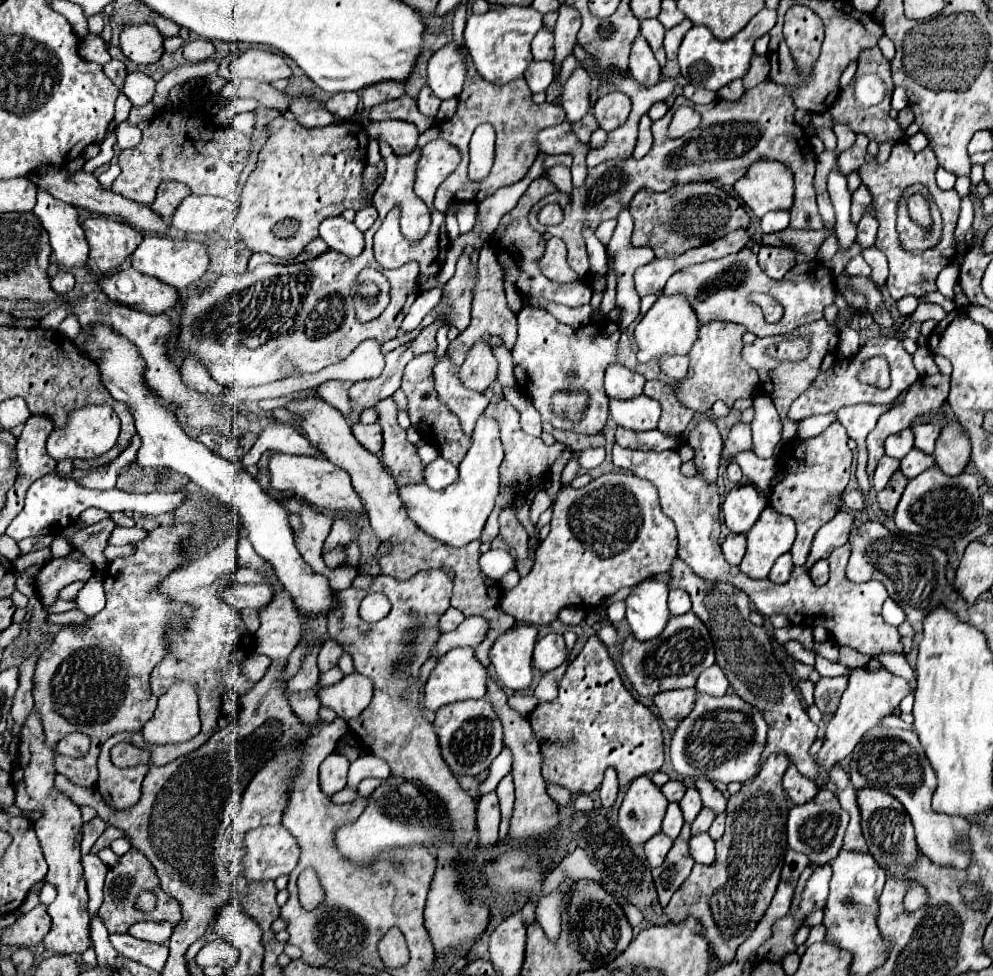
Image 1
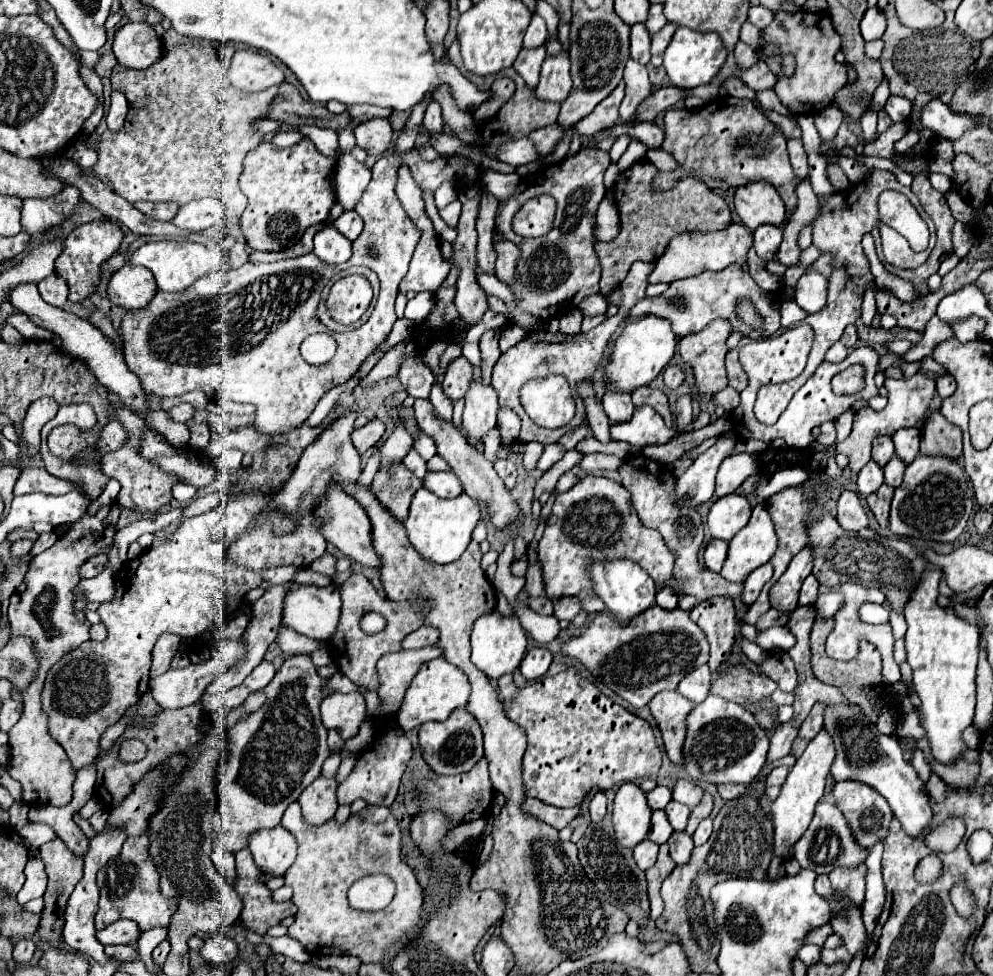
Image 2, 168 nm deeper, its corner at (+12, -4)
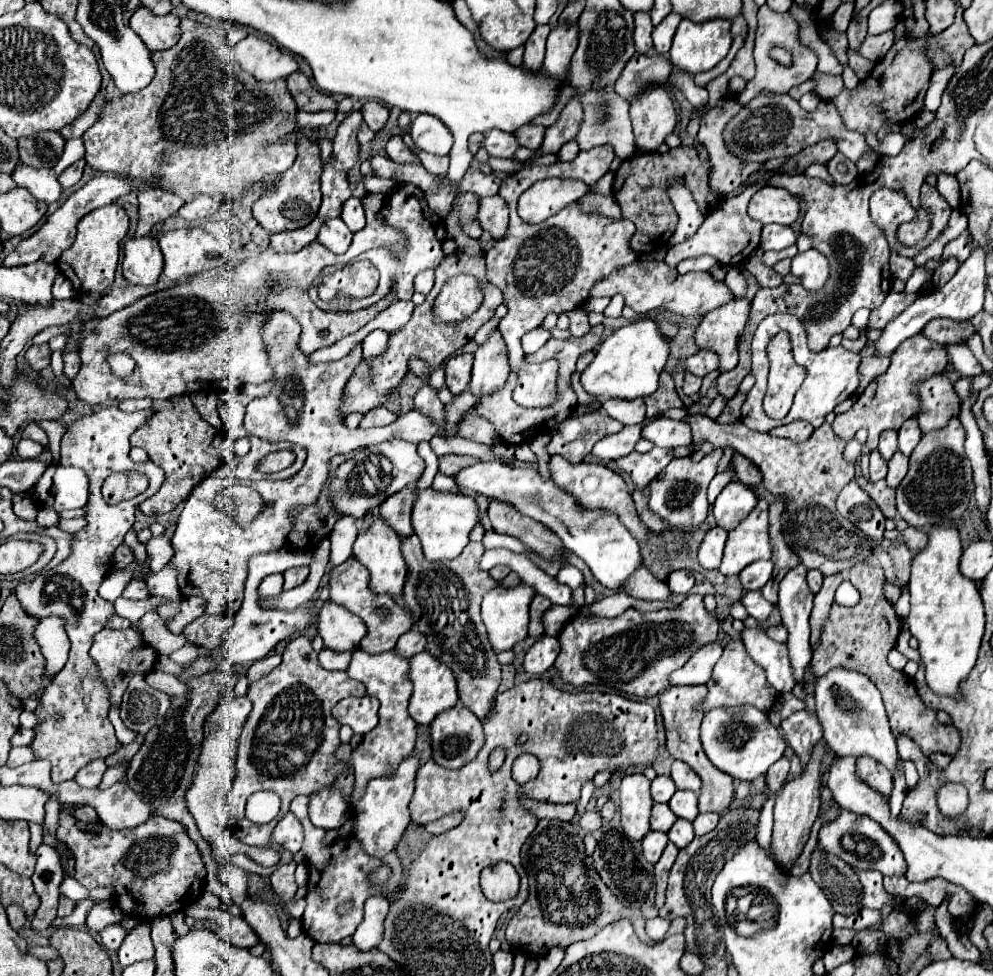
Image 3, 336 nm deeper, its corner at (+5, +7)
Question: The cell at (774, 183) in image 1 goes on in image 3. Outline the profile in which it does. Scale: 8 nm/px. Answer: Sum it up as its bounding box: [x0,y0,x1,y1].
[749,187,801,225]

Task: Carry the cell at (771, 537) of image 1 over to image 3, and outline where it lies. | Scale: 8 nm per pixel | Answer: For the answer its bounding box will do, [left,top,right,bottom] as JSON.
[719,501,771,575]

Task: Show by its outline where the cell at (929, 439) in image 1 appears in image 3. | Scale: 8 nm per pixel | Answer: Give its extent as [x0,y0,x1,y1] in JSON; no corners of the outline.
[899,419,921,457]

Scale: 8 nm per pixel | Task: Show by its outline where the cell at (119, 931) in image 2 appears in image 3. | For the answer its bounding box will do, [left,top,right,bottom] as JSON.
[87,901,123,931]

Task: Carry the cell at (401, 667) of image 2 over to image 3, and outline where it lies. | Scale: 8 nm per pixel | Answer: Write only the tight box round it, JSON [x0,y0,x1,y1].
[347,649,417,801]

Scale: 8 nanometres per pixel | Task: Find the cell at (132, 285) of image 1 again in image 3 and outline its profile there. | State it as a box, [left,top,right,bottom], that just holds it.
[123,235,163,285]

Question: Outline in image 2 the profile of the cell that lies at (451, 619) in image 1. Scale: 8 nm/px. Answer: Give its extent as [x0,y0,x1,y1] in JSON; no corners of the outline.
[404,626,438,648]

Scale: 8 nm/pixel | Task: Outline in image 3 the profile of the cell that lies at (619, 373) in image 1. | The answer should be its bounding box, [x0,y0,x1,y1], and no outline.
[603,399,645,425]

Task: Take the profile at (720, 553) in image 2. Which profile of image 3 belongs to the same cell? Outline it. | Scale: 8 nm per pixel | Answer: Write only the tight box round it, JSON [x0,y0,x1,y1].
[699,527,727,569]

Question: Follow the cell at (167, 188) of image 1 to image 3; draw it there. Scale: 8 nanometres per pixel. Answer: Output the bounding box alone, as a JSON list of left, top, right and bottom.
[135,189,185,235]

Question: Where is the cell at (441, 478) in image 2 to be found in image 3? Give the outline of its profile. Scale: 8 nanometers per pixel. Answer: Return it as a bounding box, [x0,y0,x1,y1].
[455,461,641,591]

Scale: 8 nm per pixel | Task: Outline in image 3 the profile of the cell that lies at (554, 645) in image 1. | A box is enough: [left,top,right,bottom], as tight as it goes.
[523,635,559,675]

